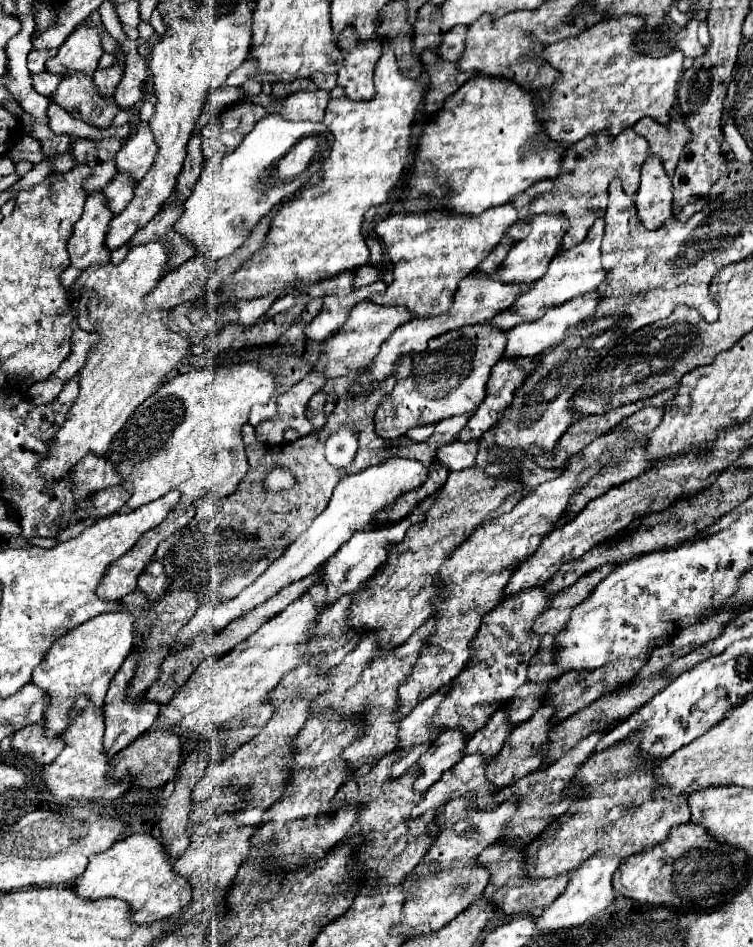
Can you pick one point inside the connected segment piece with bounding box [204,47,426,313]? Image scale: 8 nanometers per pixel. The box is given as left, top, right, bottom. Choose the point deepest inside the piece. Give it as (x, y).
(318, 234)

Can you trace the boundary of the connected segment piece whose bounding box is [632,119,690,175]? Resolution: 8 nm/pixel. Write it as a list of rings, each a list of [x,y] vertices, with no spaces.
[[[640,119],[632,129],[648,141],[650,153],[656,155],[662,161],[664,171],[672,175],[682,147],[686,141],[690,141],[690,131],[682,119],[676,119],[670,125],[658,125],[652,119]]]

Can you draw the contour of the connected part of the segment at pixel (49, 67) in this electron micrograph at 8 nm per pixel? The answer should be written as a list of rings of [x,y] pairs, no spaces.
[[[82,23],[70,39],[58,49],[54,57],[46,61],[46,73],[50,75],[68,75],[68,73],[84,73],[84,75],[94,75],[98,61],[102,57],[102,45],[100,45],[100,35],[98,31]]]

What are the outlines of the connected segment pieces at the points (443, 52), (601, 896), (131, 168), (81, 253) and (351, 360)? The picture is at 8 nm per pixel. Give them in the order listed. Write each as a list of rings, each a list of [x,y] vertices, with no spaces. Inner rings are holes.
[[[454,29],[444,33],[444,39],[442,39],[440,47],[438,47],[438,57],[442,61],[458,61],[462,51],[464,51],[464,37],[454,33]]]
[[[594,857],[582,863],[578,871],[570,873],[566,891],[556,897],[556,901],[542,911],[542,915],[536,921],[536,927],[540,931],[558,931],[558,929],[574,929],[586,923],[590,917],[596,913],[604,911],[612,901],[614,901],[614,889],[612,889],[612,875],[618,869],[620,861],[618,859],[602,859]]]
[[[138,125],[138,133],[122,145],[122,149],[116,153],[114,163],[118,173],[124,173],[134,183],[140,183],[142,177],[150,171],[154,155],[156,155],[156,145],[148,125]]]
[[[90,193],[84,205],[84,213],[74,225],[74,233],[68,241],[70,267],[60,275],[62,287],[74,283],[74,279],[90,265],[104,265],[110,261],[110,253],[102,247],[106,239],[106,227],[112,215],[100,193]]]
[[[368,301],[354,305],[348,321],[332,335],[332,339],[328,339],[328,343],[324,347],[324,357],[320,361],[320,369],[324,369],[324,375],[330,377],[330,379],[348,375],[350,371],[364,369],[368,363],[372,363],[374,355],[378,353],[378,347],[388,339],[388,335],[400,323],[406,323],[408,319],[410,319],[410,315],[402,307],[398,307],[398,309],[380,307],[380,305],[374,305],[374,303],[368,303]]]

